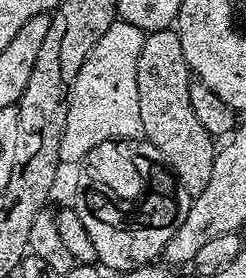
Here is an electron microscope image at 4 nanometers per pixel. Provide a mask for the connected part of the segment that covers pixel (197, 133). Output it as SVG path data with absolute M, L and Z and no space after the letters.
M177 30L151 31L140 49L140 61L136 61L136 97L140 97L140 121L144 138L166 158L179 185L191 195L204 193L212 178L215 140L200 125L188 89L192 72L186 64L184 45L180 45Z

